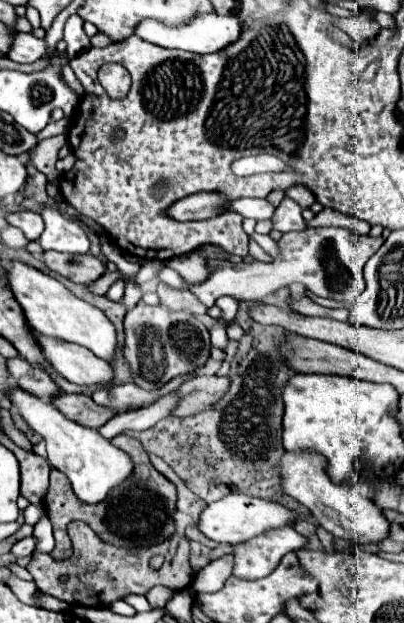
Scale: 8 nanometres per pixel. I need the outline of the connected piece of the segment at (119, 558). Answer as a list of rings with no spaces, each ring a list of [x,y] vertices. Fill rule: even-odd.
[[[73,521],[69,525],[69,537],[73,545],[73,555],[69,559],[53,559],[49,553],[33,553],[33,559],[27,565],[27,571],[33,575],[37,587],[45,595],[53,595],[69,605],[85,605],[85,607],[109,607],[111,603],[135,593],[145,595],[155,585],[165,585],[169,589],[187,589],[195,577],[189,557],[187,557],[187,539],[177,533],[157,545],[141,547],[141,549],[129,549],[129,547],[115,547],[105,543],[97,537],[93,529],[89,529],[83,521]],[[171,543],[177,543],[177,547],[171,547]],[[153,555],[165,555],[165,563],[159,571],[153,571],[149,567],[149,559]],[[63,575],[67,575],[67,581],[59,581]]]

